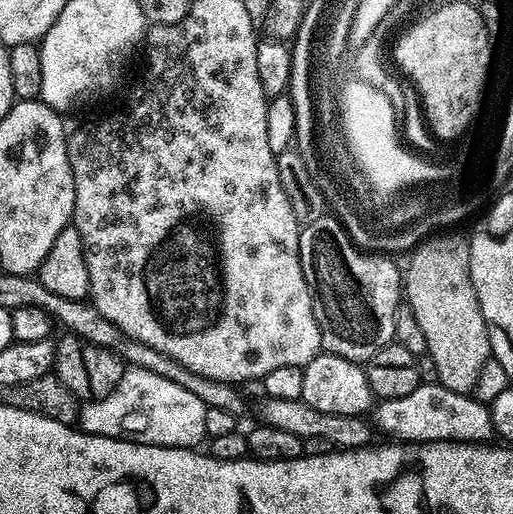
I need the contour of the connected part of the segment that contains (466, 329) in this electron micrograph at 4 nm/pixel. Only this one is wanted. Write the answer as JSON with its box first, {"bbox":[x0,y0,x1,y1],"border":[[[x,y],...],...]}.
{"bbox":[404,234,492,394],"border":[[[438,234],[433,238],[426,238],[421,241],[420,246],[415,247],[409,253],[410,261],[407,262],[406,268],[404,264],[404,303],[410,307],[412,314],[416,314],[416,323],[420,326],[421,332],[426,339],[426,355],[432,358],[432,362],[436,362],[436,374],[438,375],[438,383],[443,384],[448,390],[456,390],[456,394],[473,393],[476,386],[476,377],[480,374],[484,362],[488,362],[492,358],[490,351],[490,339],[488,338],[487,322],[484,314],[480,310],[480,302],[476,298],[476,290],[472,286],[472,274],[470,273],[470,245],[465,239],[462,240],[458,236],[442,236],[446,234]]]}

